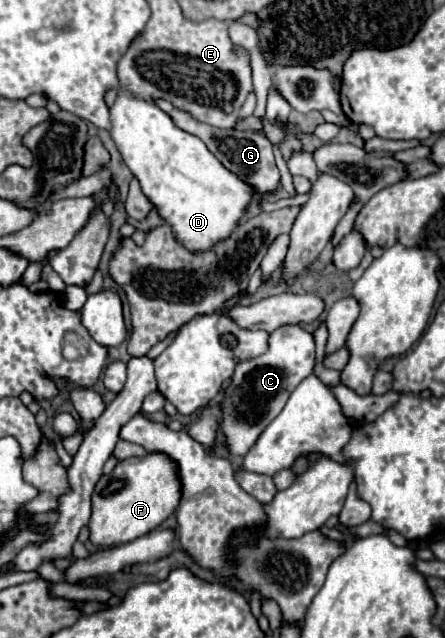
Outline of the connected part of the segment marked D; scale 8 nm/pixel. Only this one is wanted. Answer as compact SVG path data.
M118 91L116 103L110 107L110 119L110 135L122 159L184 249L206 253L216 241L224 241L236 229L254 197L254 189L228 171L198 137L178 129L154 103L124 91Z

